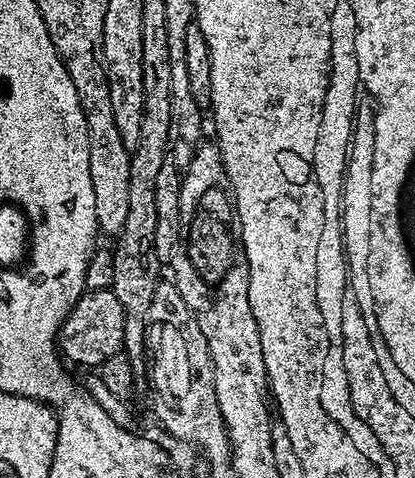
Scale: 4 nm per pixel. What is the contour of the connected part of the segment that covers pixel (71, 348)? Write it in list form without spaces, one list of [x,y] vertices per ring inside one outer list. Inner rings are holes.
[[[110,289],[86,290],[66,321],[59,326],[57,346],[68,364],[76,363],[79,367],[98,369],[102,363],[109,361],[109,357],[123,351],[124,337],[125,313],[121,309],[121,301],[117,301]]]

